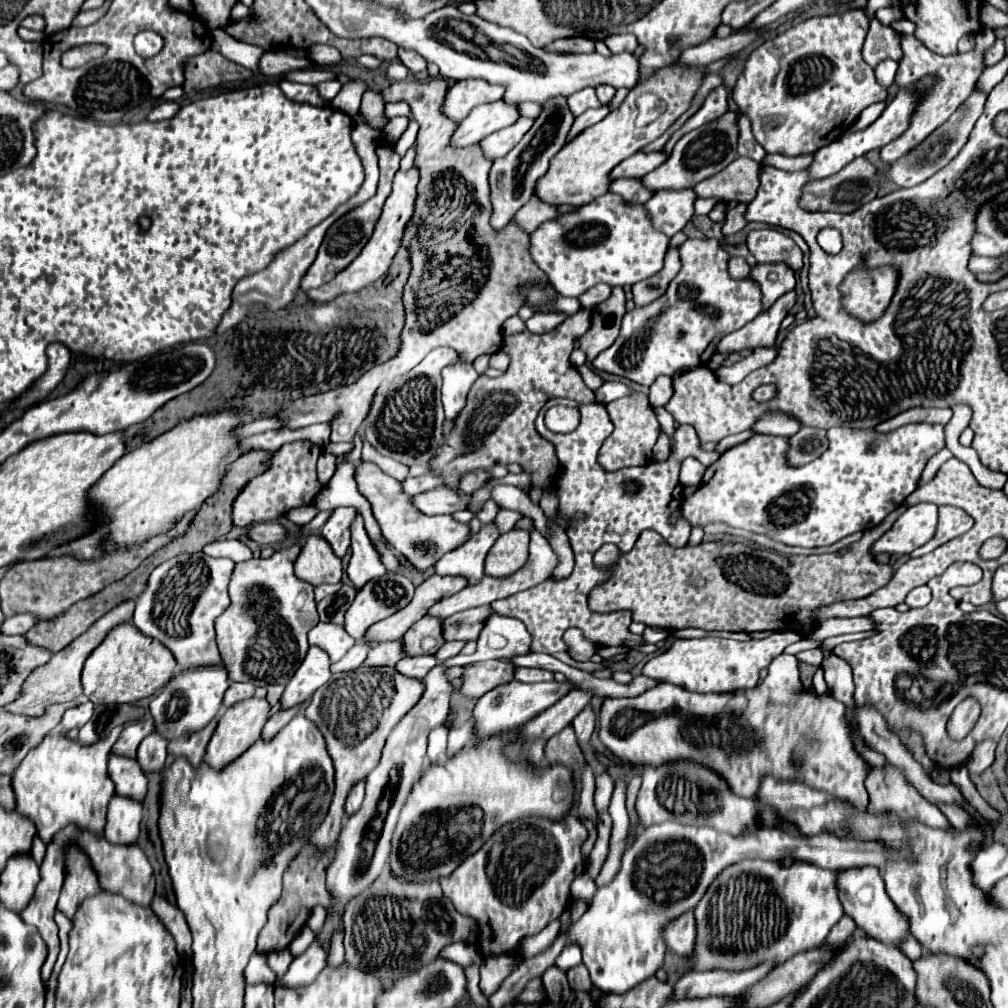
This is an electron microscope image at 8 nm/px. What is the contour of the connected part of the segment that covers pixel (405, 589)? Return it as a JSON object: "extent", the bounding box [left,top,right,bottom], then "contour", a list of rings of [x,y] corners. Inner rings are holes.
{"extent":[346,573,414,639],"contour":[[[386,573],[378,579],[370,579],[346,611],[346,631],[354,639],[362,639],[372,623],[404,609],[414,597],[414,589],[414,583],[400,573]]]}

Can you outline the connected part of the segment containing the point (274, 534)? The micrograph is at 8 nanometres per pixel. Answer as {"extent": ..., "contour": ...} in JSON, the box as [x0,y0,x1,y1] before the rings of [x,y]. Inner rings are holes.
{"extent":[248,523,284,545],"contour":[[[258,523],[254,527],[250,527],[248,531],[248,539],[260,543],[260,545],[270,545],[276,543],[280,539],[284,539],[284,527],[278,523]]]}

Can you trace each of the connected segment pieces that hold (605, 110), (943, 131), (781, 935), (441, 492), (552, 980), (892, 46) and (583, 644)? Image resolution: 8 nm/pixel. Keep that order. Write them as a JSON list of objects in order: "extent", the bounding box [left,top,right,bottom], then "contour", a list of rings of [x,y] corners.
[{"extent":[568,103,610,139],"contour":[[[608,103],[602,105],[602,107],[598,107],[598,109],[588,109],[588,111],[584,111],[580,117],[576,117],[576,121],[574,121],[574,125],[572,125],[570,133],[568,133],[568,139],[576,137],[576,135],[578,135],[580,131],[584,131],[586,127],[590,127],[590,125],[602,121],[608,113],[610,113],[610,105],[608,105]]]},{"extent":[888,91,986,187],"contour":[[[974,91],[974,93],[964,101],[964,105],[962,105],[944,125],[940,125],[922,145],[918,145],[910,155],[906,155],[906,159],[904,159],[902,163],[896,165],[896,171],[892,171],[892,173],[888,175],[890,181],[894,181],[894,183],[900,185],[900,187],[914,187],[914,185],[922,183],[924,179],[932,177],[938,169],[942,169],[942,167],[964,147],[964,143],[966,143],[966,139],[968,139],[968,135],[970,135],[970,131],[972,131],[976,119],[978,119],[980,113],[982,113],[984,101],[986,101],[986,95],[982,95],[980,91]]]},{"extent":[688,859,844,971],"contour":[[[744,859],[726,867],[698,901],[698,907],[694,909],[698,935],[694,955],[690,955],[688,961],[694,971],[744,971],[766,961],[780,965],[802,951],[820,947],[842,915],[844,907],[838,899],[838,869],[822,869],[808,861],[792,861],[792,865],[780,867],[776,861]]]},{"extent":[412,487,470,515],"contour":[[[436,487],[412,497],[412,503],[418,511],[426,515],[452,515],[458,509],[466,509],[470,495],[460,495],[450,487]]]},{"extent":[542,965,572,1007],"contour":[[[552,965],[542,973],[542,983],[544,983],[544,989],[548,993],[550,1003],[556,1007],[564,1007],[566,1001],[570,999],[570,993],[572,993],[570,985],[566,981],[566,973],[558,971],[558,967]]]},{"extent":[862,19,902,67],"contour":[[[876,19],[870,23],[864,47],[862,47],[862,57],[864,61],[874,67],[878,61],[884,59],[902,59],[902,49],[900,49],[900,35],[892,27],[880,25]]]},{"extent":[564,629,596,661],"contour":[[[578,629],[566,631],[566,639],[564,641],[568,645],[568,653],[578,661],[588,661],[596,653],[596,645],[588,643]]]}]

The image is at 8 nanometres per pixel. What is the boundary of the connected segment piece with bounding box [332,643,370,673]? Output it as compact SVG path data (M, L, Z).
M356 643L340 661L336 661L332 665L332 673L340 673L340 671L354 671L362 665L362 661L366 659L366 653L368 653L370 645L366 643Z

